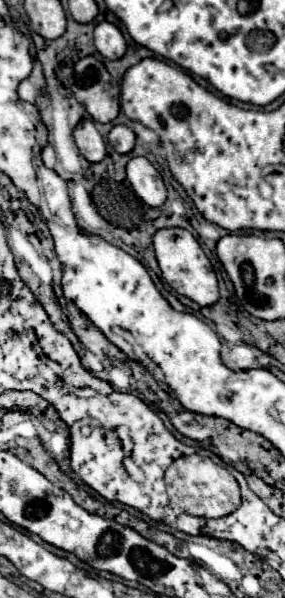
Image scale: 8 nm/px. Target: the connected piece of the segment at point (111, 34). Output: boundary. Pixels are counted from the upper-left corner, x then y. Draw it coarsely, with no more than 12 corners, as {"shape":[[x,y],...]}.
{"shape":[[110,22],[96,26],[96,50],[108,60],[126,52],[120,28]]}

